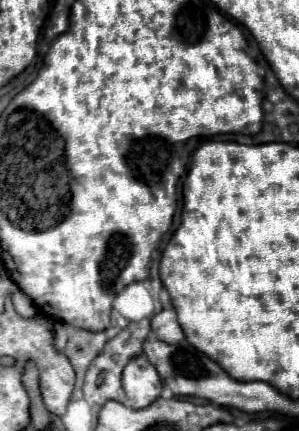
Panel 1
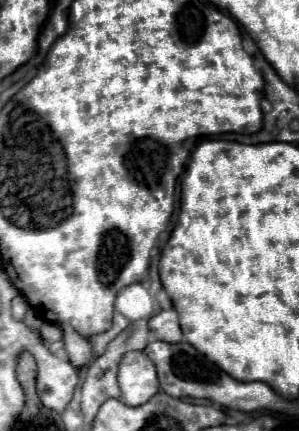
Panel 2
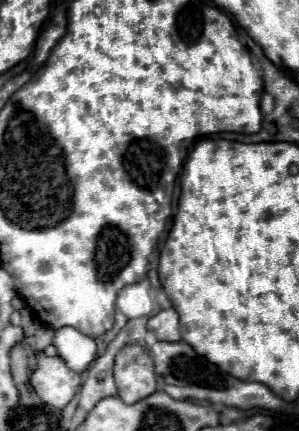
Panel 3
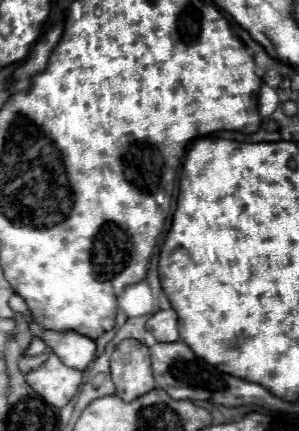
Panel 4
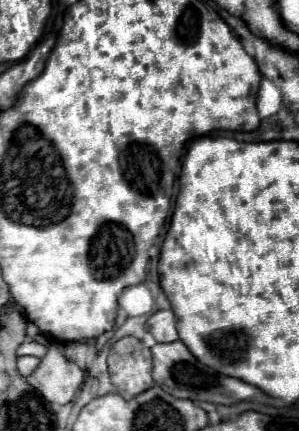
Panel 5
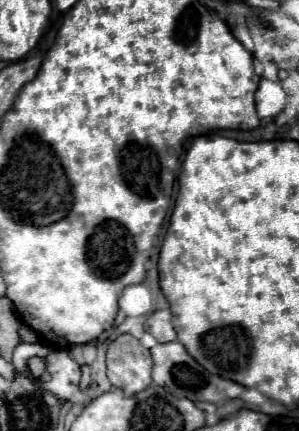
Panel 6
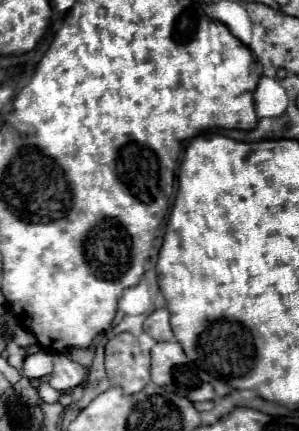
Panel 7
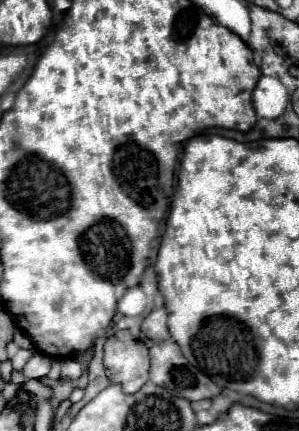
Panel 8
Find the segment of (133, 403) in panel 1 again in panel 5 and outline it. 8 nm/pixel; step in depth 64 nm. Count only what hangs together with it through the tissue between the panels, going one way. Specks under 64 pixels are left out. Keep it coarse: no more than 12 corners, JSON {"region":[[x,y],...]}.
{"region":[[112,344],[108,370],[126,400],[154,386],[150,350]]}

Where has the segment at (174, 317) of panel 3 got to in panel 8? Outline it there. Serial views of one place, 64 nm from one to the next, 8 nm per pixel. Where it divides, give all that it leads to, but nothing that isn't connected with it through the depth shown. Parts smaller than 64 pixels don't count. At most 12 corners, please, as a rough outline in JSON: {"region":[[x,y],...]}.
{"region":[[166,308],[152,310],[142,332],[162,342],[170,338]]}

